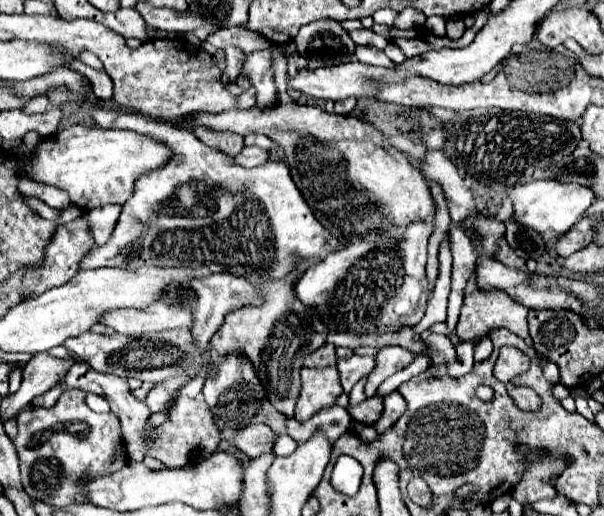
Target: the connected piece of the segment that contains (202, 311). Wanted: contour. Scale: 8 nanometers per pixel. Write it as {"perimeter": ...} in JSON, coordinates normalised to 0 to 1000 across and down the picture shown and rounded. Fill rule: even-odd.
{"perimeter":[[[344,531],[338,539],[321,539],[315,547],[315,558],[325,570],[325,593],[321,593],[321,636],[318,636],[318,651],[325,659],[328,678],[341,678],[348,655],[354,651],[354,643],[368,632],[374,609],[381,609],[384,601],[397,601],[404,593],[430,593],[430,585],[437,585],[430,558],[424,558],[424,550],[411,547],[407,539],[394,539],[384,531]]]}

